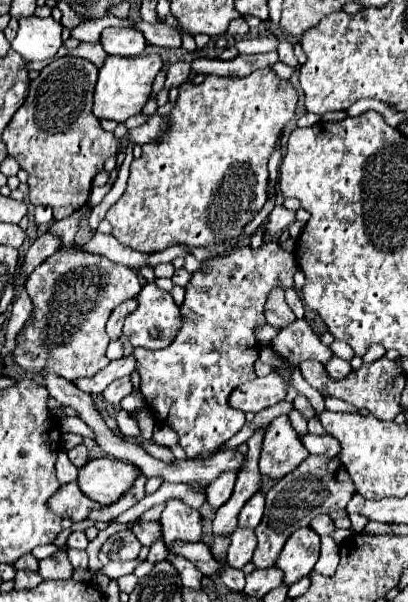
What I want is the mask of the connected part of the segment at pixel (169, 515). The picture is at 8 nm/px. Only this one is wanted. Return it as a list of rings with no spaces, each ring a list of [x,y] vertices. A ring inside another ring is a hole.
[[[178,498],[166,500],[166,508],[162,512],[160,522],[162,522],[166,546],[170,546],[174,540],[182,540],[182,542],[202,540],[200,514]]]

